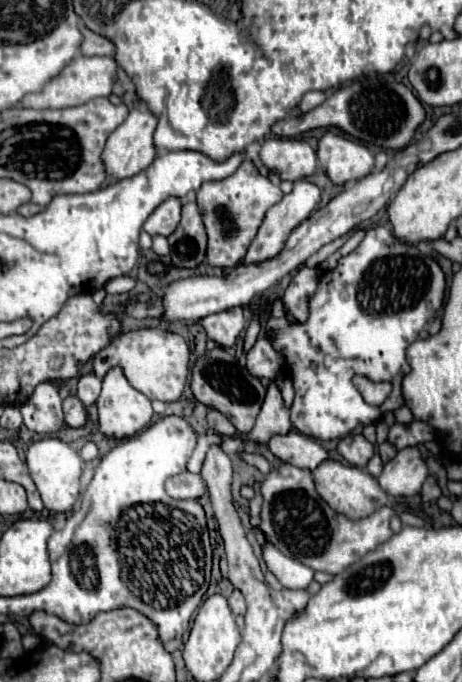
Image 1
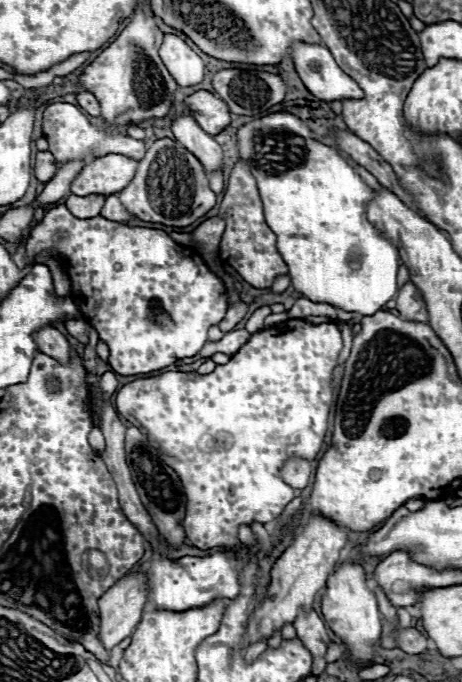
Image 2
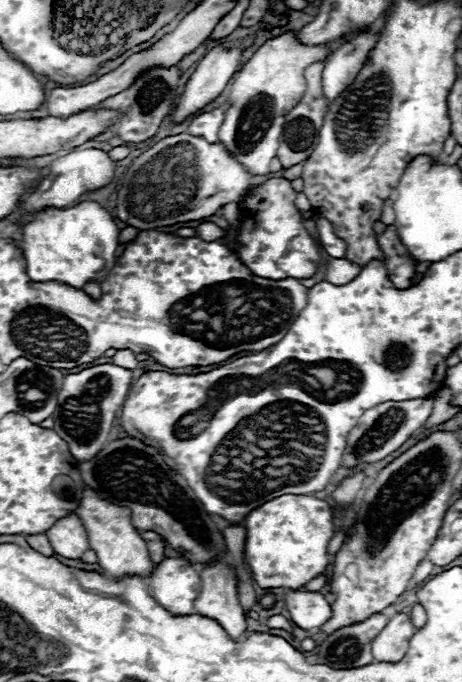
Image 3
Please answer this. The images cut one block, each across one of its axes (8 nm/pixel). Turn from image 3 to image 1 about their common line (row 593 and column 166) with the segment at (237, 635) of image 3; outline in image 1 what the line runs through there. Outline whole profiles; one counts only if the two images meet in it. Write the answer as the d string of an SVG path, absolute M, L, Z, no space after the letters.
M168 198L164 200L150 216L148 220L144 222L144 230L150 234L150 236L170 236L178 222L180 222L180 198Z

